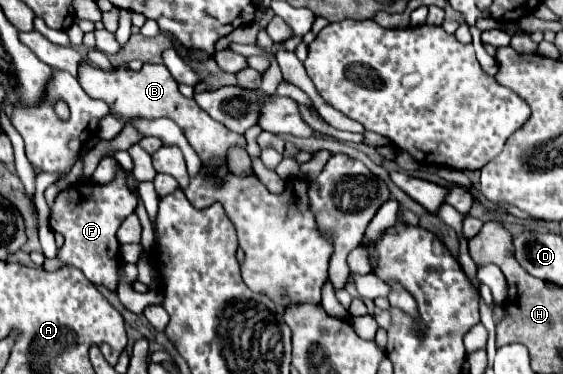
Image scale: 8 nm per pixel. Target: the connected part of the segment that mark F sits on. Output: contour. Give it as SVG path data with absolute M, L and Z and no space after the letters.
M124 171L118 173L118 179L114 183L108 183L106 187L98 187L98 183L80 183L68 191L60 191L56 197L56 203L52 205L52 215L50 215L50 227L56 233L64 235L64 245L60 247L60 261L64 265L80 269L94 285L106 285L108 289L118 287L118 239L116 231L122 225L122 221L134 213L136 209L136 197L128 191Z

